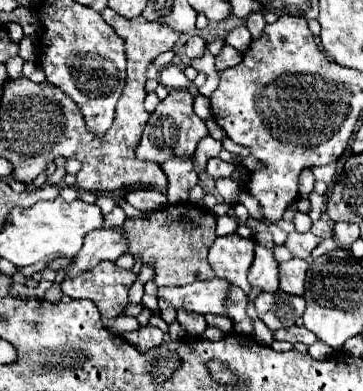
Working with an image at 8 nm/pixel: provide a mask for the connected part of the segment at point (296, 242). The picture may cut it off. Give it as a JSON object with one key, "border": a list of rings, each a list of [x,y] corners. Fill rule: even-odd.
{"border":[[[293,232],[287,236],[287,242],[285,246],[291,250],[291,254],[295,258],[309,258],[313,248],[315,248],[320,242],[321,238],[307,232],[307,234],[299,234],[299,232]]]}

